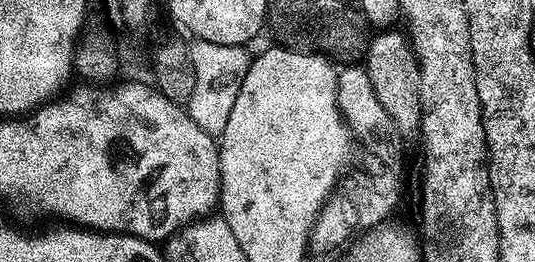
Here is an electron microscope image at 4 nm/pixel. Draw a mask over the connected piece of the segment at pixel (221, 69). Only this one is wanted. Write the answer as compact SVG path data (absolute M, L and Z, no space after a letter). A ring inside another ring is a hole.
M193 40L188 45L190 59L194 63L194 91L187 103L188 114L211 137L219 138L226 131L226 123L230 120L230 111L234 111L234 102L238 100L238 91L242 91L242 79L246 79L246 71L250 64L248 49L243 45L227 45L226 43L210 43Z

